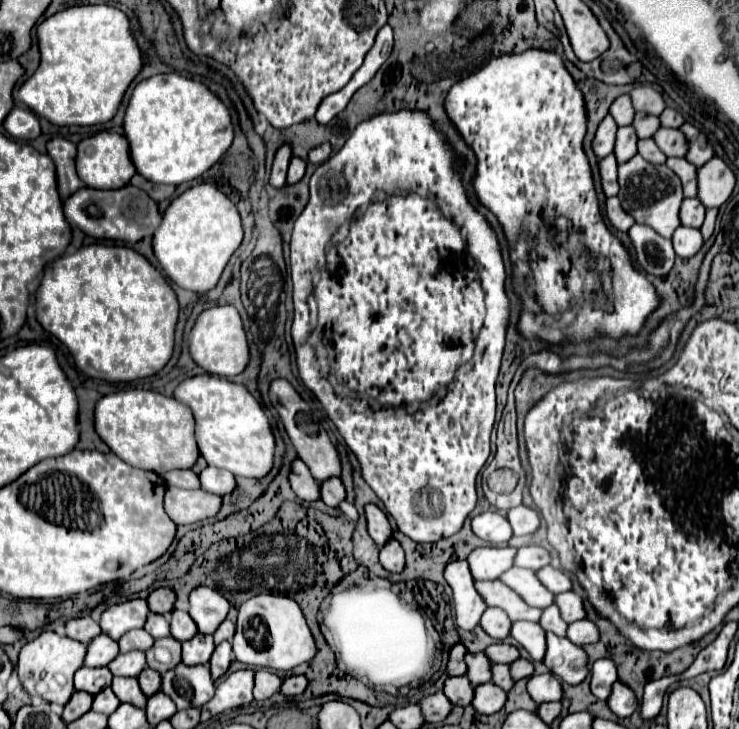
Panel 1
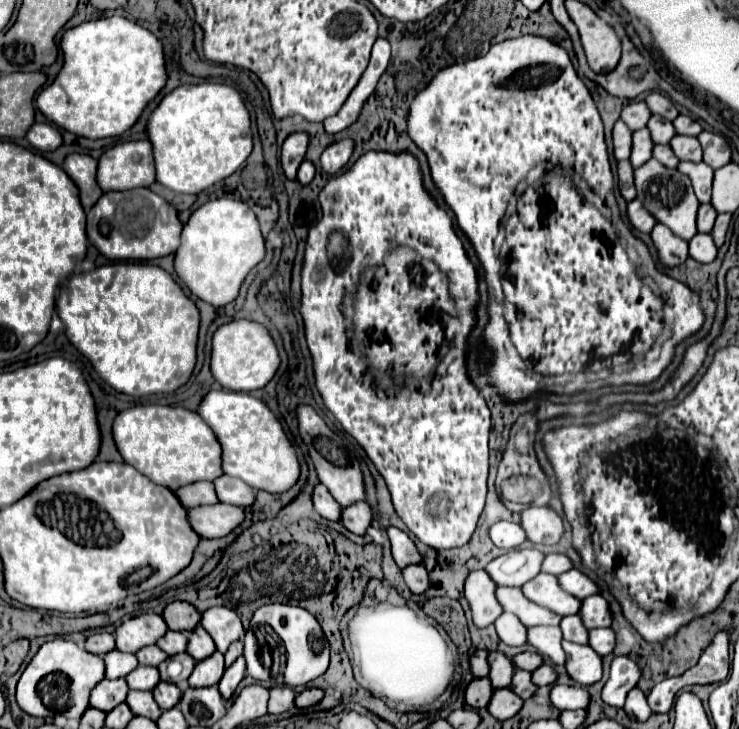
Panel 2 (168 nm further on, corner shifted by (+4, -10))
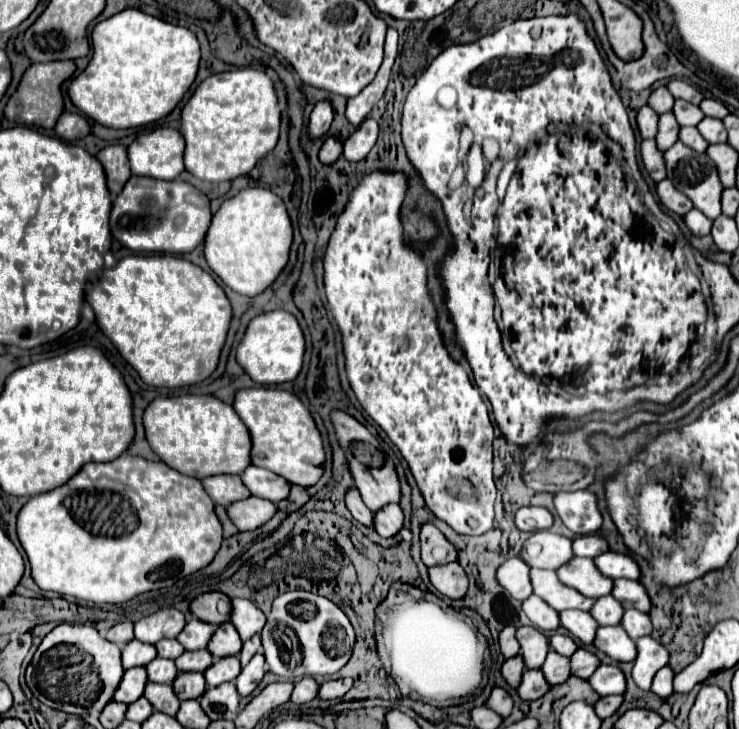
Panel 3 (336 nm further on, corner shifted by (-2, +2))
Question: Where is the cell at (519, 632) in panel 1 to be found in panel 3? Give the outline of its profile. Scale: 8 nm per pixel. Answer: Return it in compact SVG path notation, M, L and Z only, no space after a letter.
M563 610L561 612L561 628L567 630L573 638L579 640L581 646L591 646L595 640L595 632L599 628L597 620L583 610Z

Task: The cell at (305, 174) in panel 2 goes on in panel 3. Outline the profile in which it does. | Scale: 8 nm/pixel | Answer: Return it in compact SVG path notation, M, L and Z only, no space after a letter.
M329 136L323 146L321 146L321 152L319 152L319 160L323 164L333 164L339 156L343 154L343 140L337 138L337 136Z

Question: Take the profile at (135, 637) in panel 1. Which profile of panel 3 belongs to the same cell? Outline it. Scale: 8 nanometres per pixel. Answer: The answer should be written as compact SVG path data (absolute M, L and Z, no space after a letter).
M167 638L161 640L161 642L157 642L155 648L157 648L157 654L161 658L171 658L171 660L175 660L177 656L181 656L185 652L185 648L177 640L167 640Z

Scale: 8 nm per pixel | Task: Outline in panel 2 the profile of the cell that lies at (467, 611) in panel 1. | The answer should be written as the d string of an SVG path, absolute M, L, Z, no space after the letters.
M473 570L467 574L463 584L463 594L471 610L471 622L475 628L489 626L503 610L493 596L495 584L483 570Z

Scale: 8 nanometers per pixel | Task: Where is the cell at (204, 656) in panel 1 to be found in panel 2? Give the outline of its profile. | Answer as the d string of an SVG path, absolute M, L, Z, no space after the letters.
M213 652L211 656L207 656L207 660L199 660L195 664L195 672L191 672L187 684L193 686L193 688L217 686L217 682L223 676L223 670L225 670L223 654L221 652Z

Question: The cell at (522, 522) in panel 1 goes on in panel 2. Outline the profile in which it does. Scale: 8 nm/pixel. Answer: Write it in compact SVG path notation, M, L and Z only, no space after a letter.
M547 506L523 510L519 524L533 544L557 544L563 532L563 520Z

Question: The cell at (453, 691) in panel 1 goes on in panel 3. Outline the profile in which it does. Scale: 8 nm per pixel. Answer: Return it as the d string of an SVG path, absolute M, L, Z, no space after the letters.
M521 656L509 658L509 660L503 664L501 672L503 672L503 678L507 680L507 684L509 684L511 688L517 688L517 686L521 684L521 676L523 676L523 672L525 672L525 664L523 664Z

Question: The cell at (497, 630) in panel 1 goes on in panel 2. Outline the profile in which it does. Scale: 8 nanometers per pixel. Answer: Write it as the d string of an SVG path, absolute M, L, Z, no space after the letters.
M501 614L495 620L495 630L501 642L505 642L507 646L523 646L525 644L525 626L517 620L517 616L513 614Z

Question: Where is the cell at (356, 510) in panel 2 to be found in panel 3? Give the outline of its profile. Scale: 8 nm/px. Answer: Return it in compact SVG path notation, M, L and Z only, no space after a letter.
M387 504L383 510L375 514L375 530L383 538L391 538L399 534L405 524L405 514L399 504Z

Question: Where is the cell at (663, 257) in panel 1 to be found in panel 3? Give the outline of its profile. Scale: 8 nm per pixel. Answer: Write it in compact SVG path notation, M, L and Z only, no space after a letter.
M693 208L691 212L685 214L685 224L687 224L687 228L689 228L695 236L707 236L707 234L711 232L713 220L707 218L701 210Z

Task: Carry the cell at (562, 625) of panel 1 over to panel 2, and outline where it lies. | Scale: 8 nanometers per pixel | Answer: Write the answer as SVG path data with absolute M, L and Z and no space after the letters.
M563 616L559 628L563 632L563 640L575 642L575 644L587 644L587 630L581 624L579 616Z

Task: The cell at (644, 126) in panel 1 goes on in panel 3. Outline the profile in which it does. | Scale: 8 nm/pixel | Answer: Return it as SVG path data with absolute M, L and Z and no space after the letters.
M677 100L673 112L675 112L679 124L699 124L705 118L701 108L691 104L691 102L687 102L687 100Z

